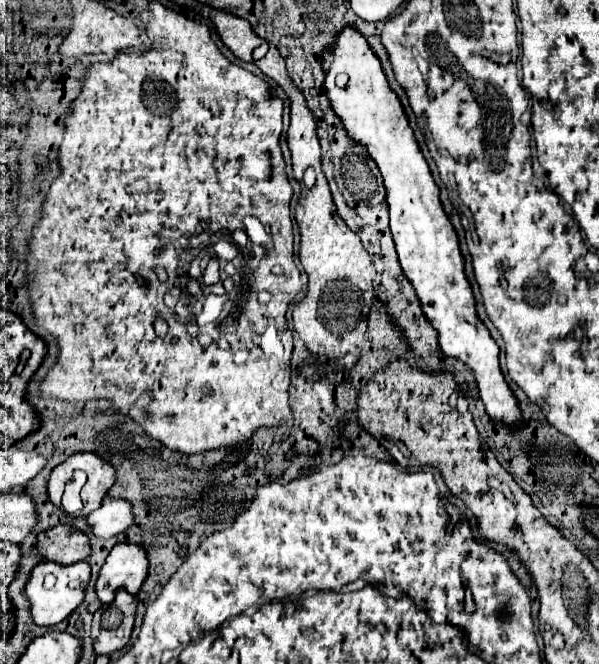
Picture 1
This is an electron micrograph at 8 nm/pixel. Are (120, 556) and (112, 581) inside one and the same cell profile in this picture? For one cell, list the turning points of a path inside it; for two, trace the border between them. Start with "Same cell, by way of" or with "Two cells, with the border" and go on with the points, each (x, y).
Same cell, by way of (123, 571)

